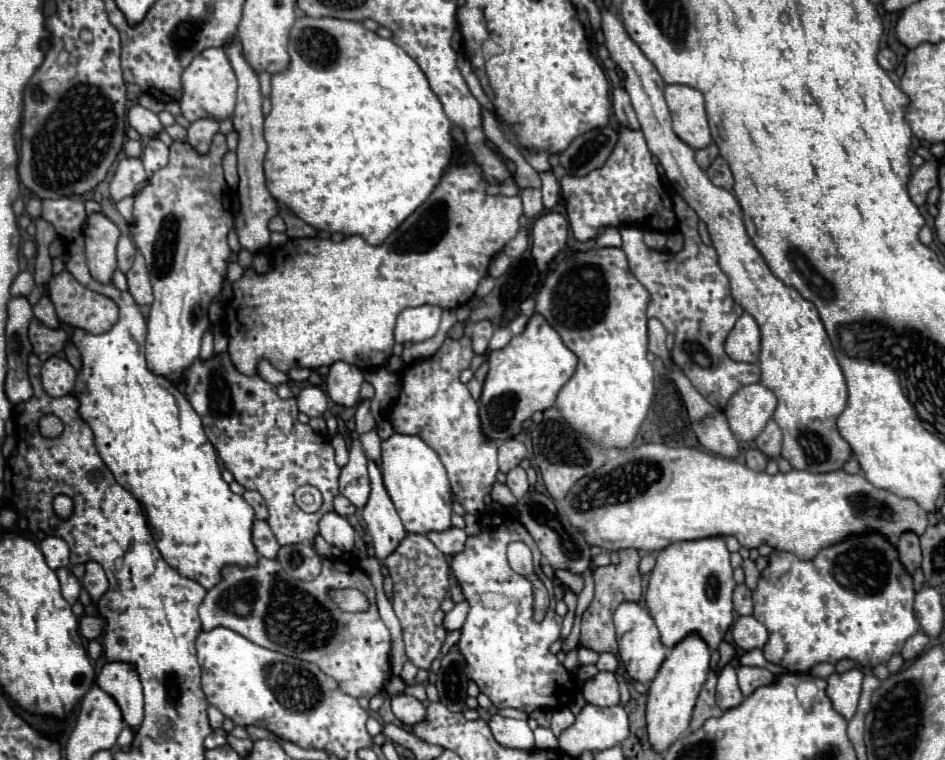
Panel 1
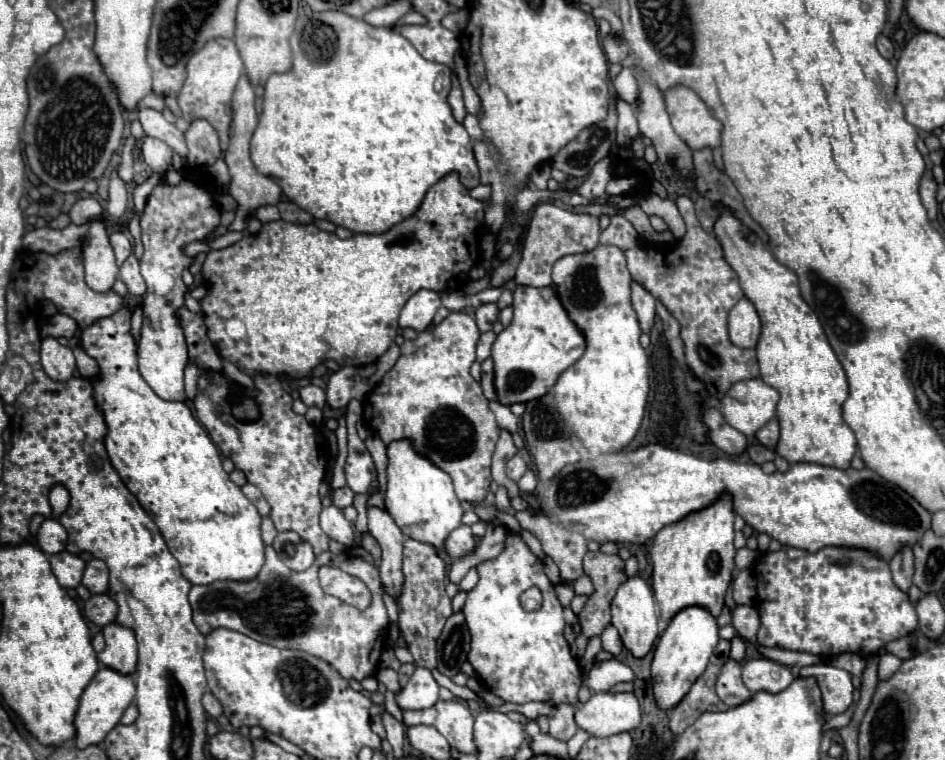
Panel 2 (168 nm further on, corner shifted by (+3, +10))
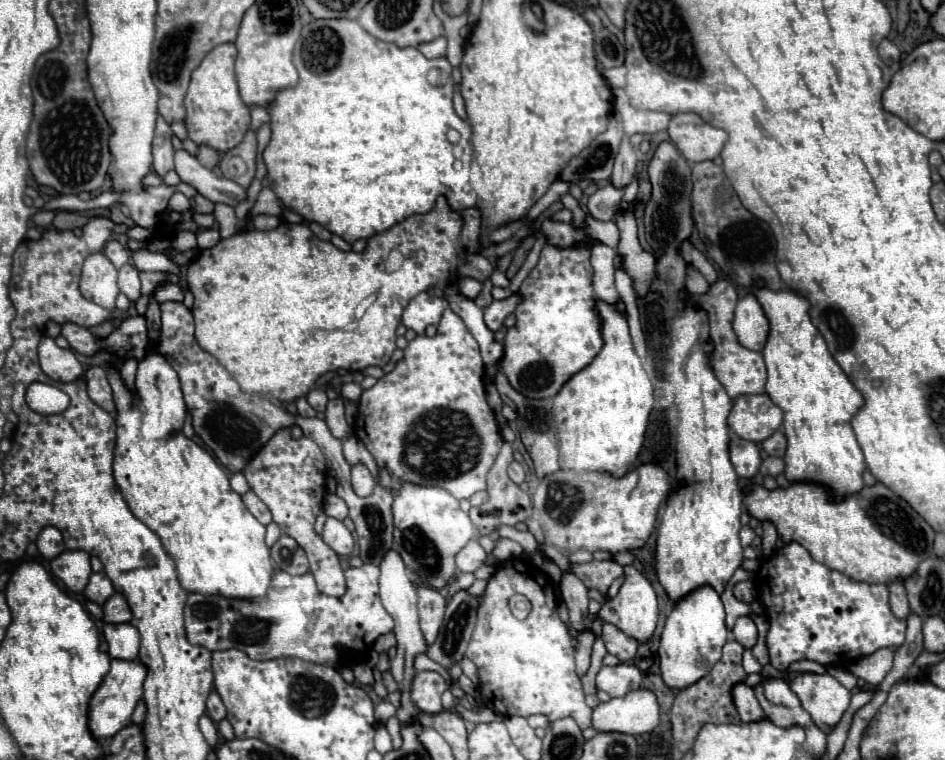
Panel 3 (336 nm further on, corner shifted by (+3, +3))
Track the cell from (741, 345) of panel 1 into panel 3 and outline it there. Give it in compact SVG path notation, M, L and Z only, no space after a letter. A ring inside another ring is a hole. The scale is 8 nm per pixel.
M752 293L744 295L736 305L734 331L738 335L738 341L746 349L752 349L752 351L764 349L770 325L768 325L762 305L758 303L758 299Z

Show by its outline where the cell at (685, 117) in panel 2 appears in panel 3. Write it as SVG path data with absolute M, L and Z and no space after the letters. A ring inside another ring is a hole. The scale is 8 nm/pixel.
M696 113L674 115L668 127L668 135L682 151L682 155L692 163L718 157L728 139L726 131L714 129L712 125L704 123Z

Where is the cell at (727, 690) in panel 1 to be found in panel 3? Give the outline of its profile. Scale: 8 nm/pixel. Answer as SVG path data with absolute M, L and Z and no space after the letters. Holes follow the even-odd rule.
M738 683L732 689L732 695L734 695L734 705L736 705L738 713L740 713L740 719L744 723L754 723L754 721L764 719L764 711L762 711L752 687L748 687L744 683Z

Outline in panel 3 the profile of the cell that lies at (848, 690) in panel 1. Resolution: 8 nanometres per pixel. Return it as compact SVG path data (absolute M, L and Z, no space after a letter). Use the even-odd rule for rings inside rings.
M800 673L790 683L790 689L798 695L802 707L824 733L830 733L838 725L850 705L850 691L828 673Z

